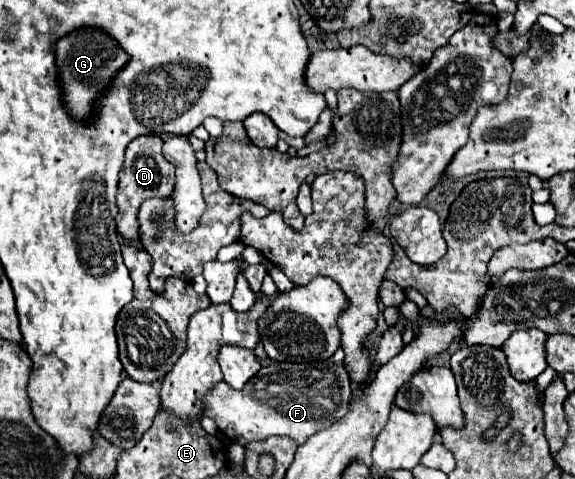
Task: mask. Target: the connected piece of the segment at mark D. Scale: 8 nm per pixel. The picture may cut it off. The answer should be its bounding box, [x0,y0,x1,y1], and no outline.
[117,136,175,240]

